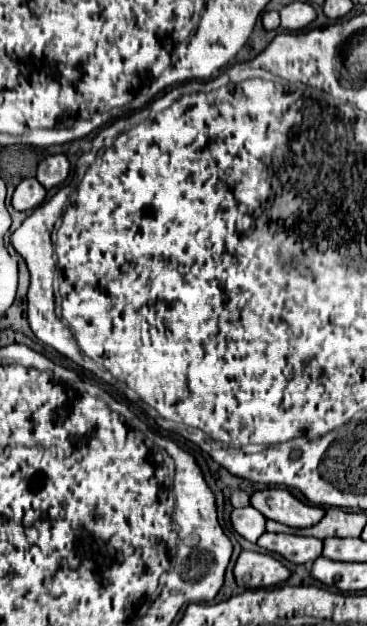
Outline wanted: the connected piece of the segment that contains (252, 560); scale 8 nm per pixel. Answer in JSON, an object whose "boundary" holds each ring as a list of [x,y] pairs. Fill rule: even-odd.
{"boundary":[[[243,551],[235,563],[235,581],[239,587],[245,589],[261,589],[261,587],[275,587],[289,579],[291,571],[265,553]]]}

